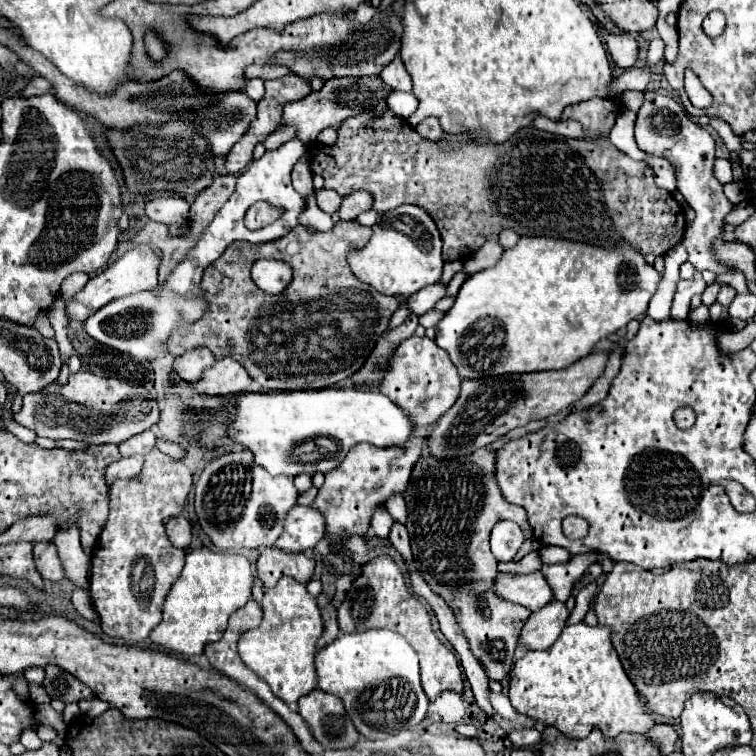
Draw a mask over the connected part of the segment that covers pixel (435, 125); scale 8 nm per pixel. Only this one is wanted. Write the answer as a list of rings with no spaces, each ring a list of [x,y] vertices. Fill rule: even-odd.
[[[427,118],[427,120],[423,120],[415,130],[417,130],[419,136],[425,138],[425,140],[439,140],[441,134],[443,134],[443,130],[441,130],[439,122],[435,122],[435,118]]]

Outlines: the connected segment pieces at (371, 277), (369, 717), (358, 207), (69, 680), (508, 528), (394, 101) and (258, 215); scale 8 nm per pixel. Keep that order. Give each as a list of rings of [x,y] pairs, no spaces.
[[[405,204],[387,210],[379,216],[371,230],[373,234],[369,242],[355,254],[349,254],[349,268],[355,278],[367,282],[379,290],[379,294],[397,298],[409,298],[417,290],[439,280],[443,270],[441,236],[435,222],[423,208]]]
[[[391,630],[341,634],[317,652],[315,670],[317,686],[343,700],[349,718],[367,740],[385,740],[425,718],[429,700],[421,688],[417,654]]]
[[[365,190],[353,192],[353,194],[343,198],[343,204],[339,208],[339,218],[341,220],[355,220],[357,214],[369,210],[371,204],[373,204],[373,198],[369,192],[365,192]]]
[[[45,666],[45,680],[43,686],[51,698],[63,700],[63,702],[79,702],[93,698],[93,690],[87,688],[81,680],[77,680],[73,674],[65,672],[59,666]]]
[[[509,520],[497,522],[497,526],[491,532],[491,550],[493,550],[493,556],[501,562],[513,560],[523,542],[525,542],[525,536],[521,528]]]
[[[393,92],[387,98],[387,106],[393,114],[401,116],[401,118],[409,118],[415,110],[417,110],[417,98],[411,92]]]
[[[257,202],[249,208],[249,212],[245,216],[245,226],[251,230],[257,230],[257,228],[263,228],[263,226],[275,222],[279,216],[281,216],[279,208],[273,208],[267,202]]]

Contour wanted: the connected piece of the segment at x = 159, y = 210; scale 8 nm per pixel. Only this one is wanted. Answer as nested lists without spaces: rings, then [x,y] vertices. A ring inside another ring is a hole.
[[[169,196],[169,198],[155,198],[153,202],[145,204],[147,216],[153,222],[161,224],[181,224],[189,218],[189,202],[179,196]]]

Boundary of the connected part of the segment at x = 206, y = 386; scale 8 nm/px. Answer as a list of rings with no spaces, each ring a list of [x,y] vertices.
[[[221,358],[215,362],[215,366],[209,366],[203,372],[203,378],[199,378],[199,382],[189,382],[189,384],[199,394],[233,396],[249,390],[253,380],[239,362],[235,362],[233,358]]]

